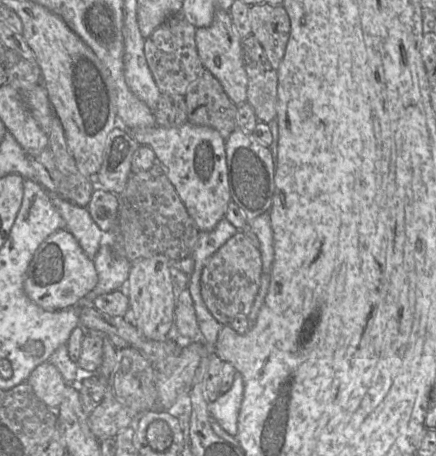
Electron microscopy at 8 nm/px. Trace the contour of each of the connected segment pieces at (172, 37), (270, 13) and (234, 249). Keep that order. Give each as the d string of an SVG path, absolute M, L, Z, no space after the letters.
M183 15L170 16L153 33L145 39L144 54L155 83L162 94L173 99L175 94L184 96L189 85L205 69L195 42L196 27L190 24Z
M257 4L249 6L251 34L264 49L274 69L278 69L290 36L290 19L283 6Z
M246 226L222 245L204 264L200 276L201 297L213 315L223 325L236 316L248 317L261 285L262 256L254 233Z

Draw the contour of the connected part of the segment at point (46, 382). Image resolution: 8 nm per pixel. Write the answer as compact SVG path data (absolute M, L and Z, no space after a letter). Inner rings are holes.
M44 362L38 365L25 382L48 408L57 410L61 405L67 384L51 363Z

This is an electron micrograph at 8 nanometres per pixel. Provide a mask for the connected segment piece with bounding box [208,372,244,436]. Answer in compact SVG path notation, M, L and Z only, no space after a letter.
M237 372L232 386L214 401L210 401L210 415L230 435L235 436L238 430L238 415L244 394L242 375Z

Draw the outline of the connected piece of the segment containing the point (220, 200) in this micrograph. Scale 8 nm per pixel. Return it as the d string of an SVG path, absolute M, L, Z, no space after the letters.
M189 122L172 128L159 127L156 124L153 127L128 131L140 145L152 148L157 162L164 168L198 229L201 232L212 231L224 218L231 202L225 139L213 128Z

